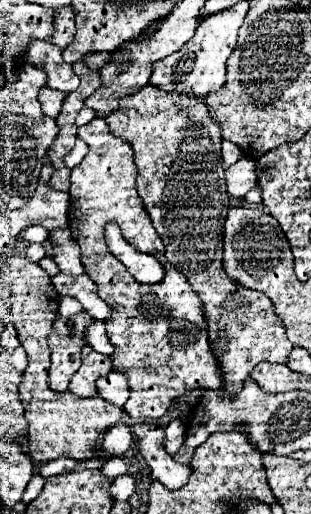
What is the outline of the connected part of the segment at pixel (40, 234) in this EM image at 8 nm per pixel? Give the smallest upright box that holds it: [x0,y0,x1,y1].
[21,226,49,244]

